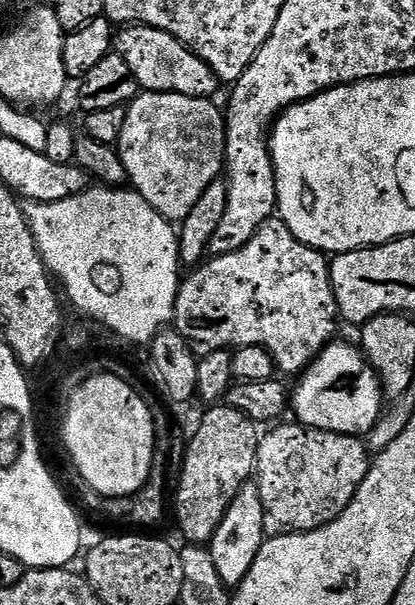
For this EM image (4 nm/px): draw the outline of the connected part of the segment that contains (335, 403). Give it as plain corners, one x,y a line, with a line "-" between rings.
333,340
325,346
324,350
318,357
314,359
312,365
304,371
303,374
299,375
298,381
300,382
290,394
290,410
294,415
296,413
295,421
302,426
308,426
311,430
329,430
335,434
350,434
353,436
364,436
367,435
374,428
374,424
381,418
382,411
386,406
386,399
384,400
384,390
385,387
382,385
381,380
378,375
376,375
376,369
368,363
367,358
364,356
363,350
360,349
359,345
353,344
352,346
348,342
340,342
341,340

